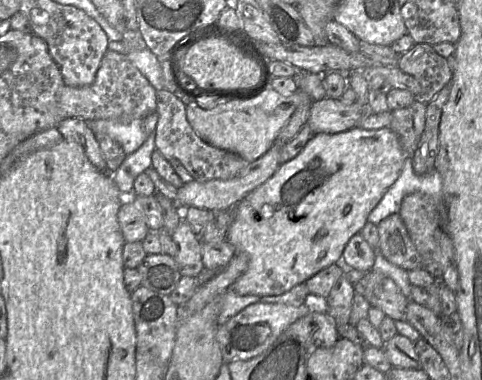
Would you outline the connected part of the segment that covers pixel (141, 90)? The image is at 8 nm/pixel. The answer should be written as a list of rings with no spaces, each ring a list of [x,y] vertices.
[[[109,50],[105,53],[95,80],[83,87],[64,85],[57,93],[63,118],[79,117],[83,120],[115,120],[123,124],[145,119],[157,110],[157,90],[132,64],[125,54]]]

